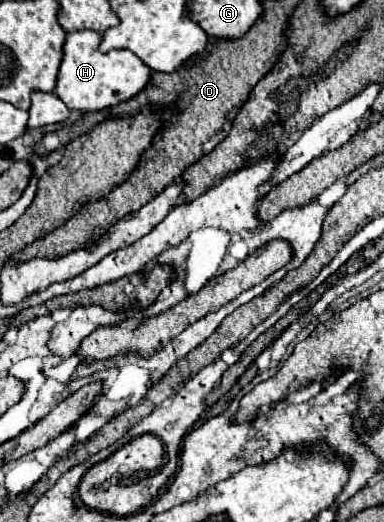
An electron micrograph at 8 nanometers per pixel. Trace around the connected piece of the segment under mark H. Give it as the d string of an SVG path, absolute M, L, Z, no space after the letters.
M93 30L69 32L65 38L55 94L65 102L69 110L93 112L93 110L117 106L119 102L133 98L149 82L151 70L133 52L111 50L107 54L101 54L97 50L99 42L101 42L101 34Z

